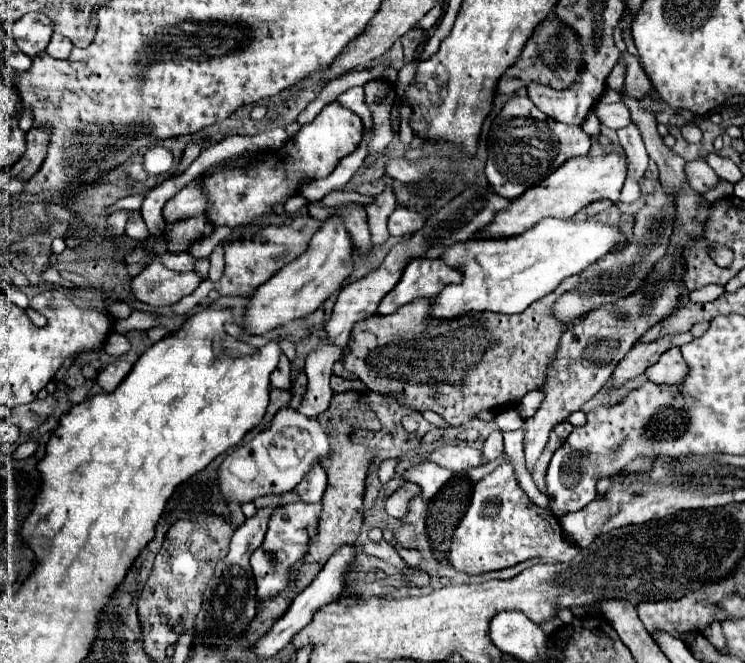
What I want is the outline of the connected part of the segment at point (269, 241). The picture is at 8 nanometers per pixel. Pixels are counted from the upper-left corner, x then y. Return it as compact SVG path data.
M297 217L291 225L269 225L263 231L259 231L257 235L253 235L251 239L235 239L235 241L227 241L225 243L225 273L221 277L219 283L211 283L209 279L200 283L199 287L190 295L183 297L178 303L172 307L172 312L176 315L186 315L192 310L202 299L208 296L211 289L215 289L221 295L249 295L253 293L263 281L267 281L273 273L277 273L283 265L287 265L291 259L299 257L313 233L319 229L319 221L311 219L311 217Z

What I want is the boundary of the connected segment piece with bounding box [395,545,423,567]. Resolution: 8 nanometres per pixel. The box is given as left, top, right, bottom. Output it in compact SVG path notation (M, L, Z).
M395 545L395 549L399 551L399 555L409 563L409 565L413 565L413 567L417 567L417 565L421 565L421 561L423 561L423 557L419 555L419 553L415 553L415 549L403 549L403 547L397 547Z

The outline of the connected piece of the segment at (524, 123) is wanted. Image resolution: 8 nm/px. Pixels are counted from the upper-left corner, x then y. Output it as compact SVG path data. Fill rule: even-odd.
M513 97L503 105L501 113L491 123L485 175L497 195L517 199L527 189L547 179L547 175L551 175L567 159L587 155L589 147L591 139L579 125L567 125L547 117L531 103L529 97Z

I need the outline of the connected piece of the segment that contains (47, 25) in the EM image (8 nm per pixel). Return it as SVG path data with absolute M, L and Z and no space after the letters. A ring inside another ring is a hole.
M27 13L17 23L13 23L9 35L25 55L35 57L45 51L53 35L53 23L43 13Z

